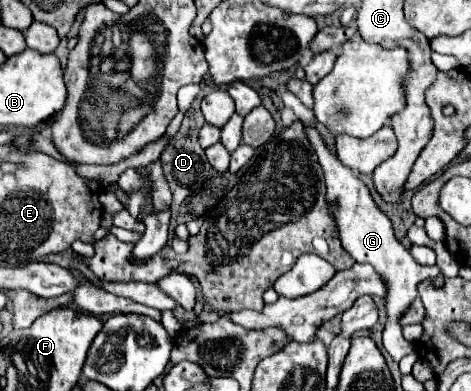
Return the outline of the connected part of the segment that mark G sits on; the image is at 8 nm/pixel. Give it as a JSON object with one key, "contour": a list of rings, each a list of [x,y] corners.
{"contour":[[[305,128],[313,148],[317,150],[319,162],[325,170],[325,182],[327,182],[327,200],[329,202],[337,202],[337,210],[335,210],[335,220],[337,220],[337,228],[339,228],[339,238],[343,248],[351,254],[351,258],[359,264],[371,264],[375,268],[375,272],[383,278],[385,288],[387,288],[387,296],[385,296],[385,308],[387,308],[387,324],[383,328],[383,346],[385,350],[391,354],[393,360],[401,360],[407,354],[417,352],[417,346],[409,340],[403,338],[403,328],[401,328],[401,316],[405,316],[409,304],[415,300],[417,296],[417,284],[427,280],[427,278],[435,278],[439,276],[439,268],[437,266],[423,266],[419,262],[413,260],[413,256],[409,254],[407,248],[403,248],[403,244],[395,238],[391,220],[379,210],[379,206],[373,202],[373,196],[369,192],[369,188],[351,172],[351,168],[345,168],[337,156],[333,156],[319,132],[315,128]]]}

